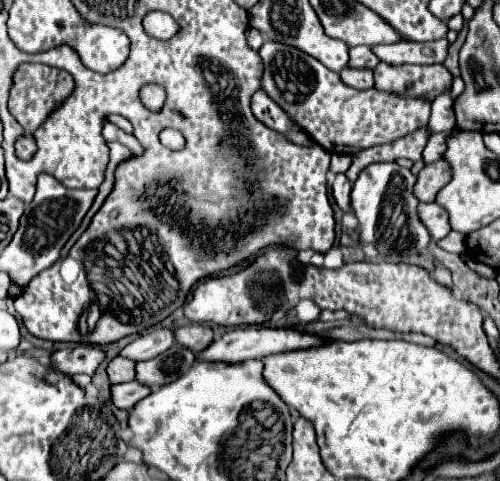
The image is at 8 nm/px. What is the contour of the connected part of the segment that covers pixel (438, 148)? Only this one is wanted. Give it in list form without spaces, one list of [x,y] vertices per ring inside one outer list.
[[[451,129],[451,131],[443,131],[443,133],[433,133],[423,149],[423,161],[425,163],[433,163],[437,159],[443,157],[443,153],[447,151],[447,139],[451,135],[455,135],[457,129]]]

